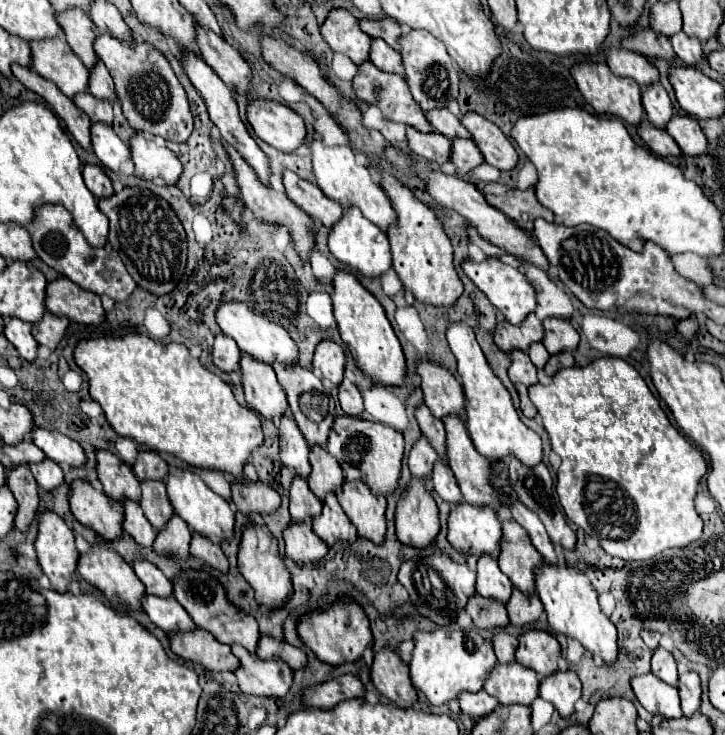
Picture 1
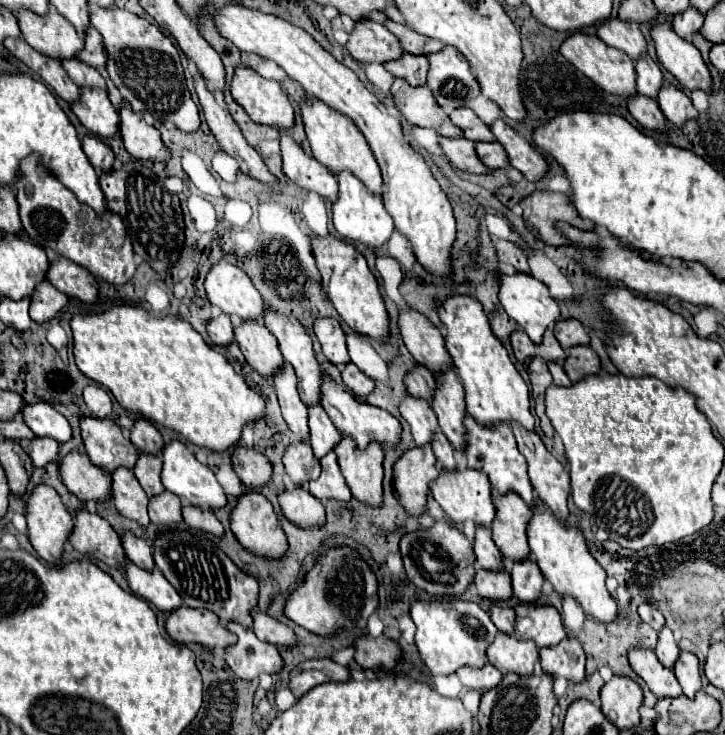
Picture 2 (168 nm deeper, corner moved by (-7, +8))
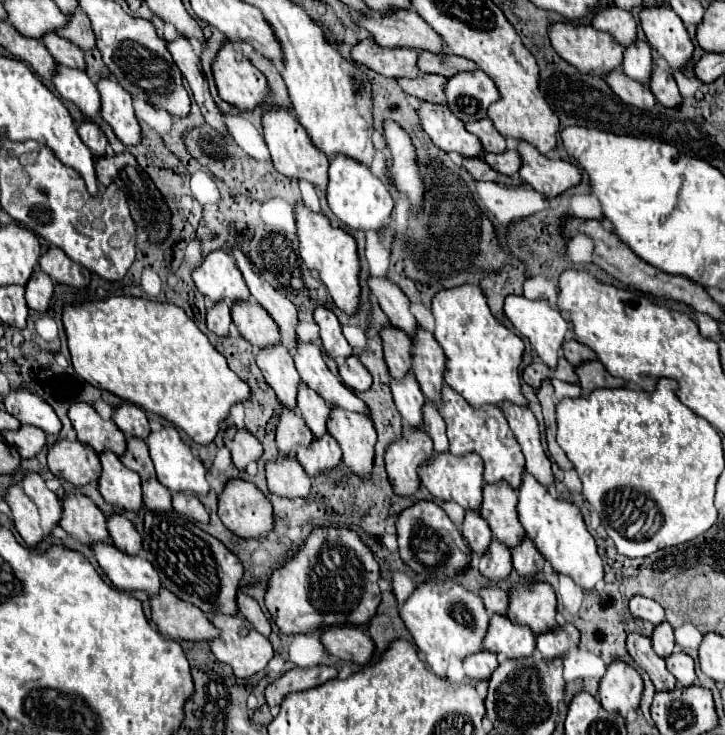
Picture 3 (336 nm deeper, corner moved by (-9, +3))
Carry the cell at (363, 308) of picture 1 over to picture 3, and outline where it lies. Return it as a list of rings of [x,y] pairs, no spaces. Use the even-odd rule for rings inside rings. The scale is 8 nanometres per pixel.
[[[302,203],[296,205],[296,231],[300,241],[300,257],[310,269],[320,271],[320,279],[324,281],[334,305],[342,309],[348,315],[356,313],[358,301],[360,301],[360,285],[358,285],[358,253],[356,253],[356,241],[354,237],[344,231],[332,227],[330,219],[322,213],[314,213]]]

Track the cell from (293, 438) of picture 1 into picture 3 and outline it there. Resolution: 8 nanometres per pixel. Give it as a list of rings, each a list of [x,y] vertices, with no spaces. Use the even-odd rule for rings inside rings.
[[[282,343],[262,347],[256,351],[256,365],[268,385],[276,391],[280,403],[290,409],[296,409],[296,391],[300,377],[294,369],[294,359],[290,357],[290,351]]]

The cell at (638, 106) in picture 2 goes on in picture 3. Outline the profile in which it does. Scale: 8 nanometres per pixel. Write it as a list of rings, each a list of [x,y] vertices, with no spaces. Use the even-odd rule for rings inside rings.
[[[622,69],[606,73],[604,81],[628,105],[634,105],[638,109],[650,109],[650,107],[654,107],[654,95],[652,95],[650,87],[644,85],[644,83],[640,83],[640,81],[634,81],[630,77],[626,77],[622,73]]]

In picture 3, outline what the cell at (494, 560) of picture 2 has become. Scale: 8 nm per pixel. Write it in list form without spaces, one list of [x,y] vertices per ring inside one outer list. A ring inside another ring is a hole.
[[[468,509],[466,517],[464,517],[464,525],[462,525],[462,535],[464,539],[468,539],[470,547],[480,555],[482,551],[486,551],[486,547],[492,541],[492,531],[488,527],[488,523],[480,517],[480,513]]]

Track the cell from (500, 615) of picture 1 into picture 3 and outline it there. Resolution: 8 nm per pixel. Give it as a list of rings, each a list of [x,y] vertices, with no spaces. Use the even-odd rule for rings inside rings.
[[[498,539],[490,541],[486,553],[480,557],[480,573],[488,579],[504,579],[512,571],[512,559],[510,559],[510,549],[500,543]]]

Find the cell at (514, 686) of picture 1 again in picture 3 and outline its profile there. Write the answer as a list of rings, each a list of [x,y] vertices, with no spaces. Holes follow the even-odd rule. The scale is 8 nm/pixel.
[[[494,613],[482,645],[496,653],[498,659],[530,657],[536,647],[536,635],[528,625],[516,625],[506,615]]]

